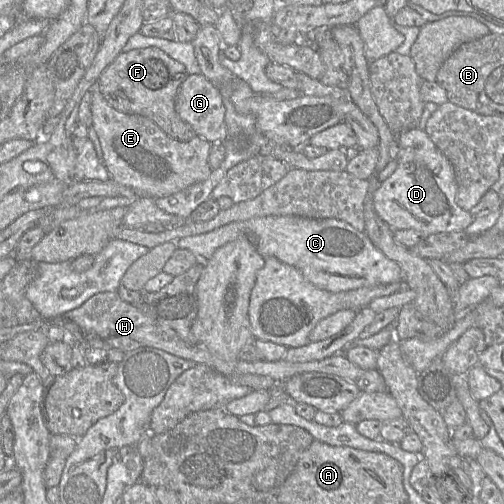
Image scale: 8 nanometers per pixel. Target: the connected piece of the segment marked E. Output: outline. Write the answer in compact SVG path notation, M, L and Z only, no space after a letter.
M98 82L91 88L91 95L92 126L101 144L102 162L115 182L133 189L138 197L158 199L202 182L211 175L210 142L197 135L187 142L178 141L149 118L114 109L99 91Z

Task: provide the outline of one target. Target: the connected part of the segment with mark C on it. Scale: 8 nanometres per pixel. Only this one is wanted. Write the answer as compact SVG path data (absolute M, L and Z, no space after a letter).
M297 216L255 217L181 238L176 244L178 248L190 250L199 260L206 262L218 248L239 237L249 238L262 257L275 257L295 267L309 283L328 292L339 293L364 286L404 282L400 266L377 249L365 233L334 218L317 220Z

